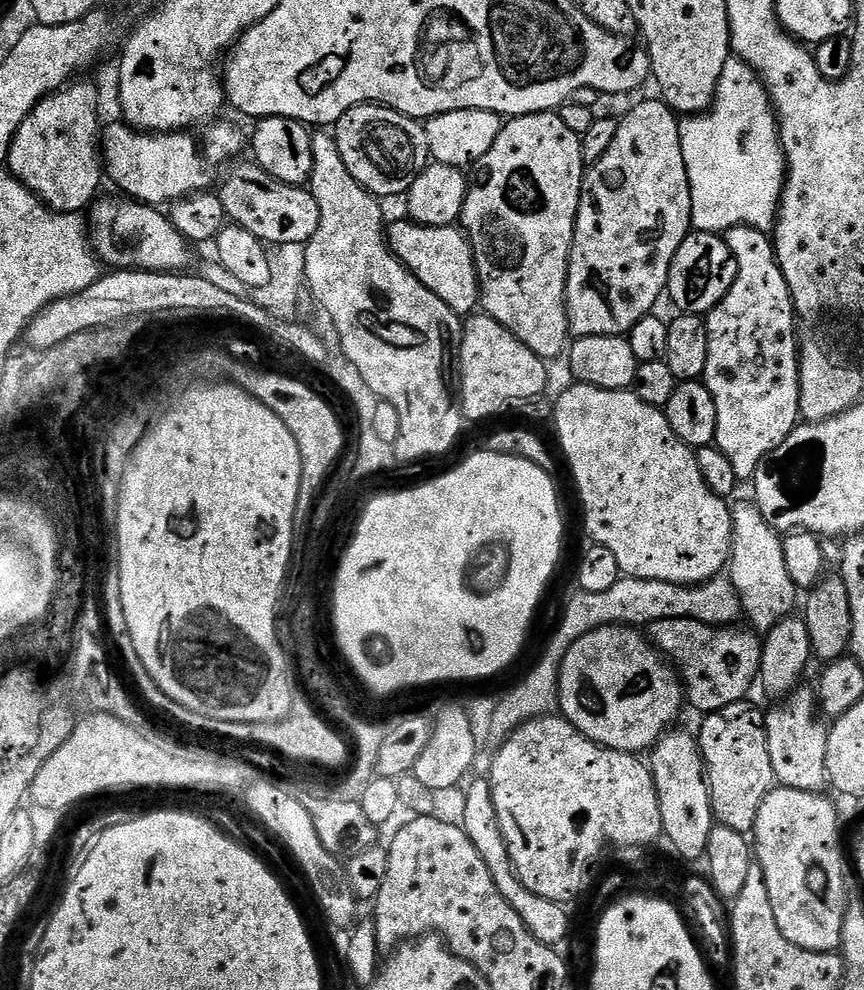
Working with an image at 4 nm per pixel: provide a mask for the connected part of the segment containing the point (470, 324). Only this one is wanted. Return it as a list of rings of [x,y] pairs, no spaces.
[[[483,314],[469,315],[463,324],[464,333],[460,336],[458,404],[465,421],[484,420],[487,416],[502,411],[507,404],[515,405],[545,395],[545,361],[535,356],[521,340],[514,338],[510,330]]]

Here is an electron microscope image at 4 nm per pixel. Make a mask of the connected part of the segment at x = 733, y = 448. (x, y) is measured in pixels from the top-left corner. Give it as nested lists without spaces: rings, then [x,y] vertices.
[[[732,228],[726,234],[738,266],[734,286],[717,308],[707,313],[708,353],[702,382],[714,397],[716,411],[715,447],[730,460],[737,481],[748,482],[756,468],[775,448],[782,446],[800,420],[800,357],[796,340],[797,317],[792,307],[786,278],[776,262],[773,241],[757,228]]]

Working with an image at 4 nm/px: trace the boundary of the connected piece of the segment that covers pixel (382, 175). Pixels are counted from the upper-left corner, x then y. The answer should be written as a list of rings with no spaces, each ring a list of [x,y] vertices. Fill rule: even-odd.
[[[359,104],[342,114],[334,126],[334,139],[346,170],[377,198],[403,197],[429,159],[423,127],[411,116],[378,104]]]

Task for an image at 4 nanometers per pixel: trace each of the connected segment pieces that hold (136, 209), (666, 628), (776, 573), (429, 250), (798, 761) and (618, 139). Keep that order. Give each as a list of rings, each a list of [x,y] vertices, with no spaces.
[[[128,198],[97,199],[91,205],[86,222],[93,251],[105,265],[116,270],[139,268],[142,272],[182,272],[189,266],[189,241],[174,230],[171,219],[163,211]]]
[[[666,618],[646,628],[652,647],[678,673],[687,703],[692,703],[700,714],[711,714],[741,703],[752,684],[754,688],[757,683],[762,640],[759,635],[748,632],[743,632],[740,626],[703,624],[686,618]]]
[[[738,500],[731,503],[732,549],[729,552],[728,579],[740,602],[741,611],[755,631],[765,634],[779,620],[791,615],[798,595],[797,586],[786,570],[779,533],[762,518],[755,501]]]
[[[403,218],[404,220],[396,220],[387,225],[386,239],[390,251],[408,267],[410,274],[422,282],[422,286],[426,286],[426,290],[430,290],[430,294],[438,294],[438,298],[442,298],[442,302],[446,302],[446,306],[450,306],[450,310],[457,317],[464,318],[469,314],[477,311],[480,303],[480,283],[476,278],[476,267],[472,258],[472,248],[468,245],[468,237],[464,235],[459,227],[449,226],[426,226],[418,224],[411,218]]]
[[[799,685],[790,692],[784,703],[786,704],[768,710],[764,718],[767,750],[775,781],[783,788],[821,793],[827,785],[825,760],[828,728],[822,726],[814,716],[818,708],[817,691],[813,685]]]
[[[653,98],[631,105],[617,123],[618,128],[605,154],[591,165],[584,175],[583,186],[580,190],[579,210],[576,211],[575,238],[571,248],[571,258],[568,260],[567,288],[565,305],[569,333],[579,338],[596,336],[620,336],[635,326],[644,316],[649,315],[659,298],[665,293],[668,285],[669,266],[682,244],[691,231],[692,199],[689,194],[688,175],[685,160],[682,158],[679,119],[673,110],[662,100]]]

